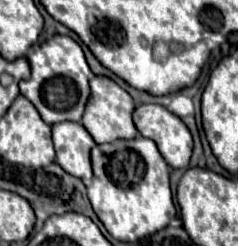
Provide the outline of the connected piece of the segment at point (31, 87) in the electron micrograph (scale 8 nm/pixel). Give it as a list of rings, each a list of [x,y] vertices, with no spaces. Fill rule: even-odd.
[[[53,36],[27,56],[31,78],[19,82],[21,94],[37,108],[41,118],[51,126],[57,122],[79,122],[89,98],[89,66],[81,46],[69,36]]]

